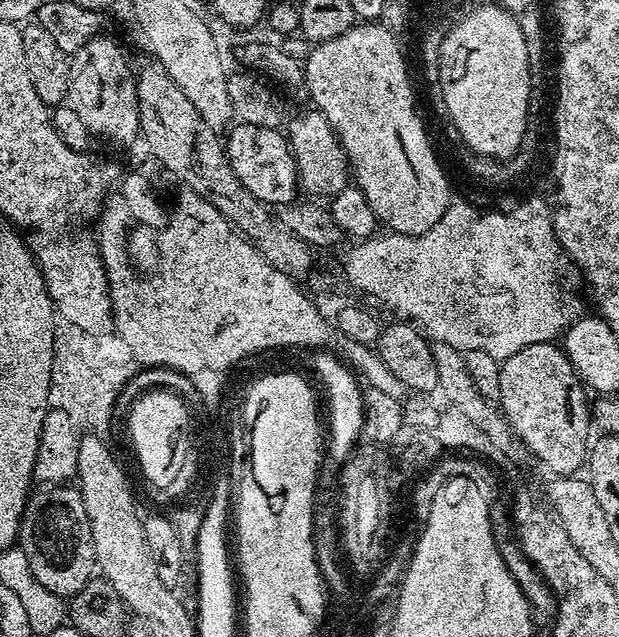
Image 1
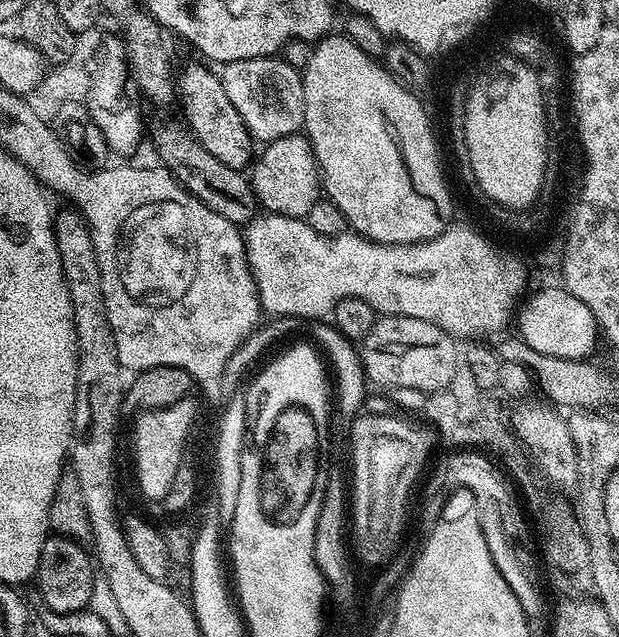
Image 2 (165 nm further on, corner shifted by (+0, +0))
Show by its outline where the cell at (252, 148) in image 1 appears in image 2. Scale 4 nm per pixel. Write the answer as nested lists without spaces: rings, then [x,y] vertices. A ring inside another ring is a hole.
[[[199,63],[188,64],[178,72],[178,104],[184,107],[183,119],[188,129],[196,135],[198,143],[210,150],[210,154],[214,154],[218,162],[226,162],[226,166],[231,168],[247,169],[254,160],[252,135],[242,122],[242,114],[234,110],[234,102],[226,98],[226,90],[219,75],[215,71],[211,72],[207,63]]]

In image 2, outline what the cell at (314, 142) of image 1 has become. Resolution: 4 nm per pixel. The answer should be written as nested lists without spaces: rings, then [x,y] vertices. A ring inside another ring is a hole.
[[[297,134],[267,141],[259,149],[250,168],[252,189],[256,195],[256,203],[265,213],[277,216],[289,216],[295,220],[303,220],[310,214],[314,202],[322,199],[320,167],[316,165],[314,150],[307,135]]]

